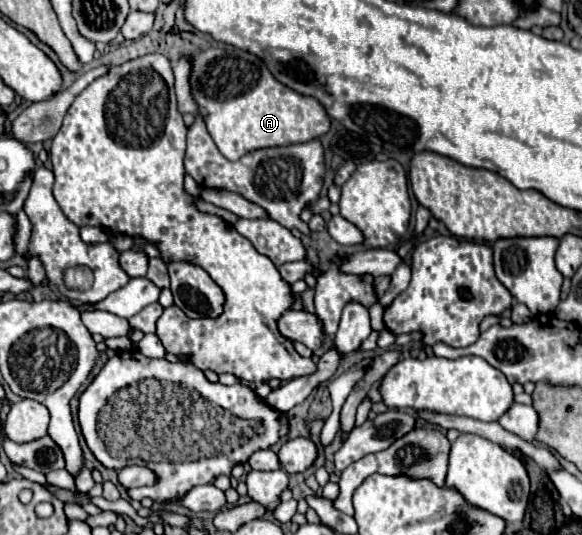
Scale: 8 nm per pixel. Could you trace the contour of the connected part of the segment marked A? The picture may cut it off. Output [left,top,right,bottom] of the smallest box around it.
[191,47,331,161]

